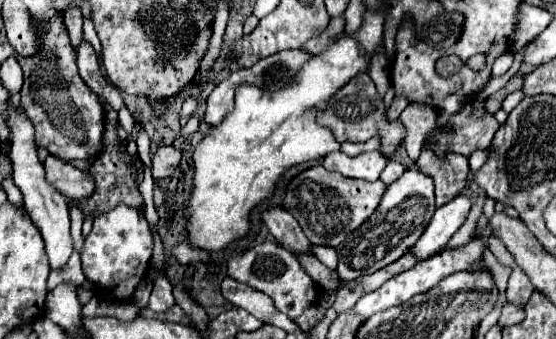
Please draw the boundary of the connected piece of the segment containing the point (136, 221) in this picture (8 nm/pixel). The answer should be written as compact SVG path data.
M117 205L117 209L101 213L93 221L93 229L87 235L81 253L81 265L85 275L99 289L105 289L119 301L129 301L135 287L145 279L151 251L153 251L153 237L143 213L137 209L129 209L127 205Z

